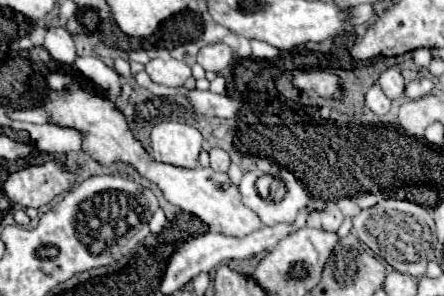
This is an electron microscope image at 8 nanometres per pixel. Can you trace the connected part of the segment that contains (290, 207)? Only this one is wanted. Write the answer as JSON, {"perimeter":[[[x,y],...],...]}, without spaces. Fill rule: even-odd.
{"perimeter":[[[280,166],[280,176],[288,188],[286,198],[282,202],[268,202],[262,200],[252,184],[252,176],[260,176],[260,170],[254,172],[246,172],[242,182],[240,182],[240,192],[242,192],[242,200],[248,208],[252,208],[266,226],[274,226],[274,224],[292,224],[296,220],[296,216],[306,208],[308,204],[308,192],[302,188],[302,184],[296,180],[296,176]]]}

